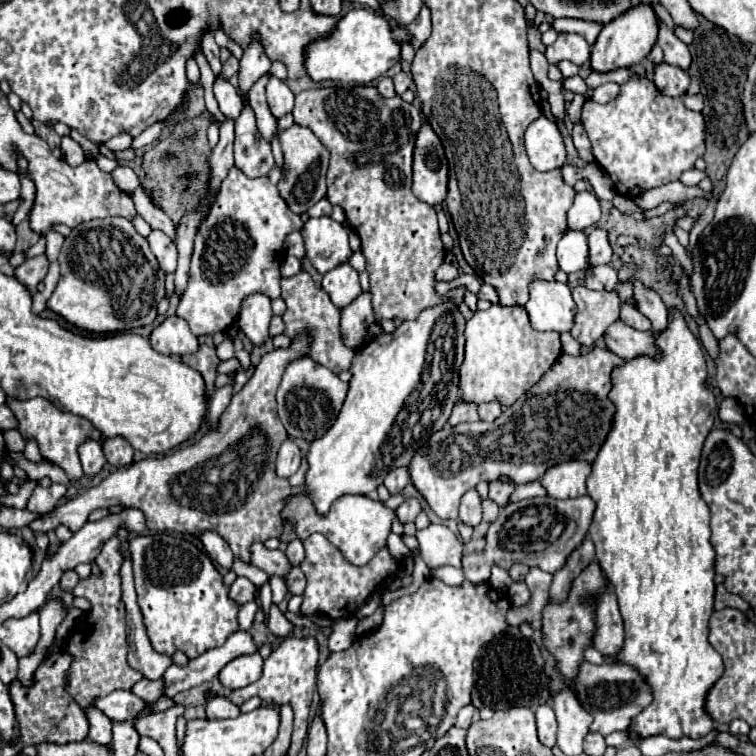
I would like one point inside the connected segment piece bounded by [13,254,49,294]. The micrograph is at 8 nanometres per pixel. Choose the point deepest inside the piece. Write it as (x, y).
(31, 272)

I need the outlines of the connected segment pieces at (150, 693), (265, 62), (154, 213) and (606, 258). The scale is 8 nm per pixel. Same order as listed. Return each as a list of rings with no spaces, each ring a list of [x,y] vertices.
[[[143,678],[131,690],[133,690],[133,694],[139,694],[139,698],[143,698],[147,702],[155,702],[155,700],[159,700],[163,696],[163,686],[165,686],[163,678],[161,680]]]
[[[253,34],[253,40],[247,48],[243,48],[243,56],[239,60],[239,88],[247,92],[253,82],[257,82],[271,68],[271,60],[267,58],[259,34]]]
[[[141,186],[133,192],[133,202],[135,202],[135,208],[137,208],[139,216],[143,216],[143,220],[145,220],[153,230],[161,230],[161,232],[165,232],[171,240],[175,240],[175,224],[173,224],[173,220],[171,220],[161,208],[155,208],[155,206],[151,204],[151,200],[147,198],[147,194],[143,192]]]
[[[593,230],[591,236],[589,236],[589,262],[587,262],[587,268],[609,264],[611,256],[613,256],[613,250],[611,250],[611,244],[607,240],[607,232],[605,230]]]

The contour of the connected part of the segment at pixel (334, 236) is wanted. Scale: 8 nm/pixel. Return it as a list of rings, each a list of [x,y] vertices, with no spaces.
[[[311,218],[303,226],[305,250],[309,262],[319,274],[327,274],[339,264],[347,264],[353,250],[349,248],[349,230],[333,218]]]

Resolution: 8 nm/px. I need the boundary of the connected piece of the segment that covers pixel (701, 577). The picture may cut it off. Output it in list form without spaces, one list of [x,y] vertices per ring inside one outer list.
[[[675,312],[675,316],[669,320],[669,326],[663,334],[657,336],[655,344],[663,350],[663,358],[661,360],[653,360],[647,356],[639,356],[633,358],[629,362],[625,362],[623,366],[615,368],[613,372],[613,390],[609,394],[611,402],[615,404],[617,412],[615,412],[615,422],[611,428],[611,434],[607,436],[607,442],[601,446],[597,460],[593,462],[593,470],[587,478],[587,494],[595,500],[597,510],[589,528],[589,536],[595,544],[595,552],[597,552],[597,560],[601,570],[605,572],[605,576],[609,578],[609,582],[615,586],[617,598],[619,598],[619,608],[621,608],[621,616],[623,616],[623,626],[625,626],[625,642],[623,648],[609,660],[619,662],[619,664],[627,664],[633,666],[647,682],[651,694],[653,694],[653,702],[639,714],[633,718],[631,722],[631,740],[641,740],[641,738],[649,738],[649,736],[657,736],[663,734],[671,740],[679,740],[681,736],[689,736],[689,738],[703,738],[707,736],[713,728],[715,722],[711,720],[711,716],[705,710],[705,700],[707,700],[707,692],[711,690],[711,686],[721,678],[723,674],[723,660],[719,656],[719,652],[709,644],[707,636],[709,636],[709,618],[713,614],[713,594],[715,594],[715,552],[709,544],[711,538],[711,530],[709,530],[709,508],[703,502],[701,494],[699,494],[699,486],[697,486],[697,466],[699,466],[699,458],[701,458],[701,448],[703,442],[709,434],[709,430],[713,428],[715,416],[717,416],[717,402],[713,392],[705,386],[705,378],[707,378],[707,366],[705,366],[705,356],[701,352],[701,346],[697,342],[697,338],[691,334],[691,330],[687,328],[681,312]]]

